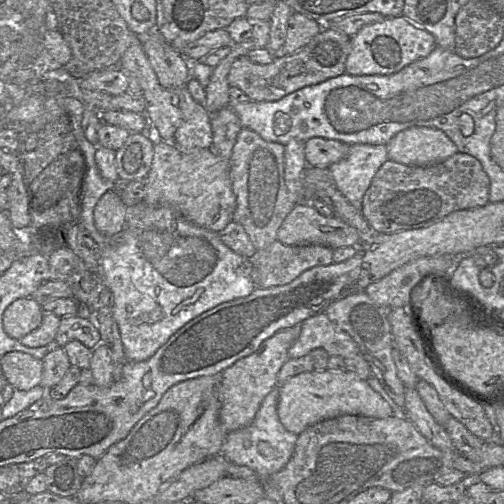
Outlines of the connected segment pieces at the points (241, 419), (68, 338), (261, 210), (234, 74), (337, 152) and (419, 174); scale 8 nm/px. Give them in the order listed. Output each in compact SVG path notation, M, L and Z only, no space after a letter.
M301 324L284 329L262 343L256 352L239 359L221 375L219 419L227 433L252 423L265 397L278 386L277 377L289 360L288 351L301 333Z
M78 315L61 318L55 345L63 347L73 340L81 342L91 350L100 344L101 335L94 318L81 318Z
M242 127L229 160L229 179L236 196L233 222L241 224L256 250L277 240L277 232L296 206L296 197L287 189L284 179L285 145L264 140L255 131Z
M330 26L291 55L276 57L270 64L257 64L247 56L237 58L229 70L230 87L242 90L253 101L277 101L306 86L318 84L346 73L346 60L352 37Z
M312 137L305 142L305 157L309 166L328 168L347 157L350 145L339 140Z
M456 153L429 167L386 161L374 176L362 202L362 214L375 233L392 234L422 229L447 215L489 202L490 179L475 157Z

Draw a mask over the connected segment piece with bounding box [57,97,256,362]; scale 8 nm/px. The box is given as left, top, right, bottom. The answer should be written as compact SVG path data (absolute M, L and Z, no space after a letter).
M57 97L69 115L77 147L86 161L86 172L79 195L80 216L78 222L89 232L100 247L99 277L113 294L113 317L118 325L124 352L129 361L143 362L151 358L169 338L189 321L214 307L250 295L256 288L249 275L244 275L241 265L245 259L227 247L218 232L201 227L183 217L167 205L148 207L142 202L127 207L124 228L112 235L101 234L94 222L94 209L101 196L114 188L114 183L104 179L95 162L97 146L85 136L82 116L85 109L72 97Z

